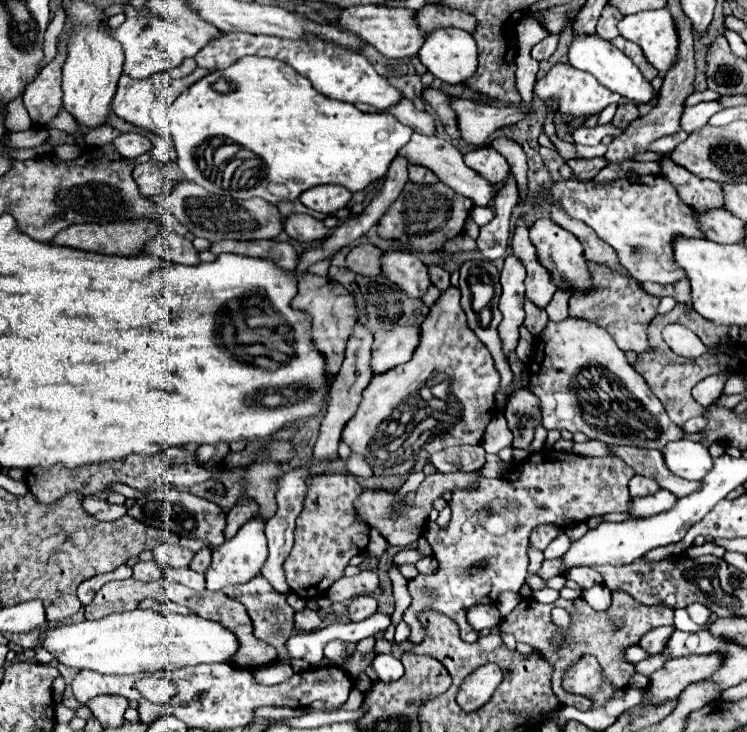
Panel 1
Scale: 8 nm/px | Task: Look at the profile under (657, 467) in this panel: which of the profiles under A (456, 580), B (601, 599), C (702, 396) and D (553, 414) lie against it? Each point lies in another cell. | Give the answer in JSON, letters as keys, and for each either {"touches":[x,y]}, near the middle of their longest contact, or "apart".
{"A":{"touches":[625,461]},"B":"apart","C":"apart","D":{"touches":[636,447]}}

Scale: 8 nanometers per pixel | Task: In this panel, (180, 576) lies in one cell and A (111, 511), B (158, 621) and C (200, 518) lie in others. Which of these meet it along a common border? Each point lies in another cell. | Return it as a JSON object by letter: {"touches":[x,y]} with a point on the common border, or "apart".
{"A":"apart","B":"apart","C":"apart"}

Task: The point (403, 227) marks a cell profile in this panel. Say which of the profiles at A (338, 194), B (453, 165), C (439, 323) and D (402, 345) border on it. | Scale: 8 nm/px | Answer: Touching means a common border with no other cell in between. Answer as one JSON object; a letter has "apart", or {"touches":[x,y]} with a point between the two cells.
{"A":"apart","B":{"touches":[457,192]},"C":"apart","D":"apart"}

